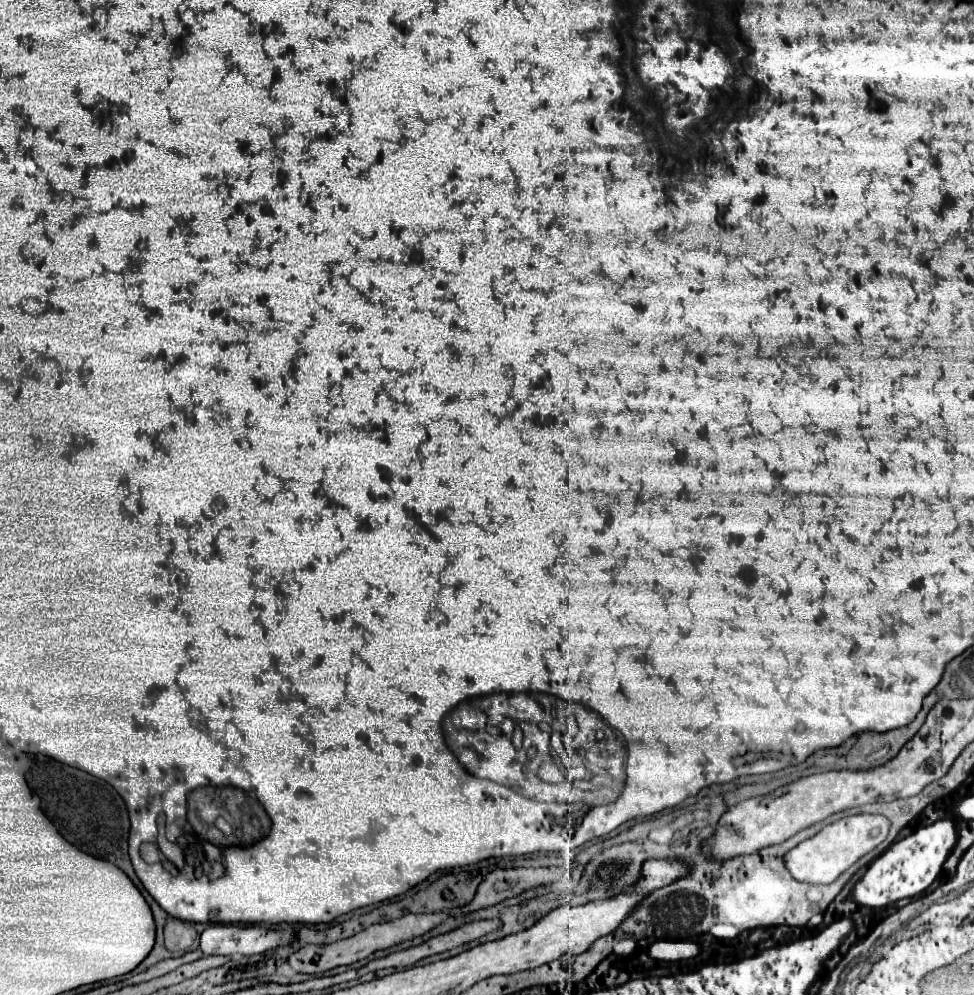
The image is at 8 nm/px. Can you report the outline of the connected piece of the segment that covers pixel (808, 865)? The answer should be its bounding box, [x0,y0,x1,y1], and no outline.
[784,815,888,885]

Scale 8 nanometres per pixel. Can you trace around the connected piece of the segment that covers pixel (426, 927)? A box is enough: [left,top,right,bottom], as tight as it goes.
[288,913,448,973]

